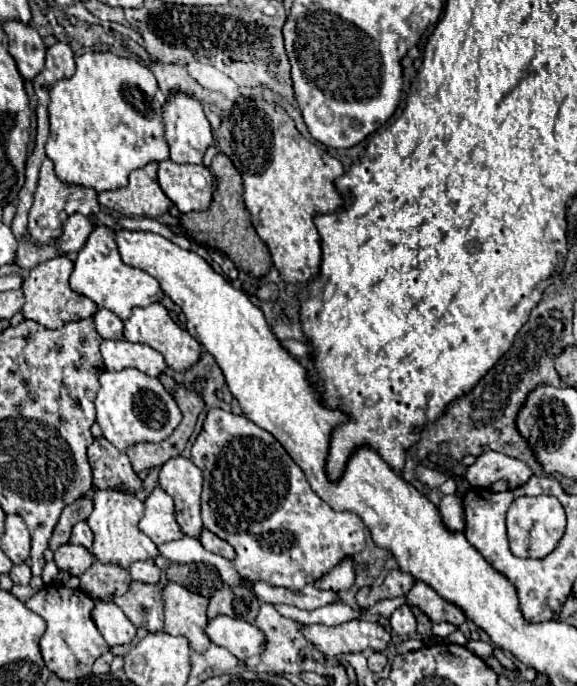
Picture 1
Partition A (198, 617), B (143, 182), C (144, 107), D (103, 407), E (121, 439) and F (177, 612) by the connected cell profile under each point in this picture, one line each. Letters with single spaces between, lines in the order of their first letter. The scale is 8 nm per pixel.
A F
B
C
D E

